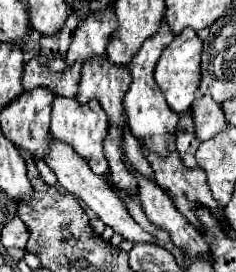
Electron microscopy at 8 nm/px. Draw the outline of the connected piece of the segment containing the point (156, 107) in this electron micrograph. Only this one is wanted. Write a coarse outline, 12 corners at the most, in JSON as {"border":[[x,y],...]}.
{"border":[[163,23],[131,63],[129,131],[145,149],[175,151],[179,115],[153,79],[173,33]]}

